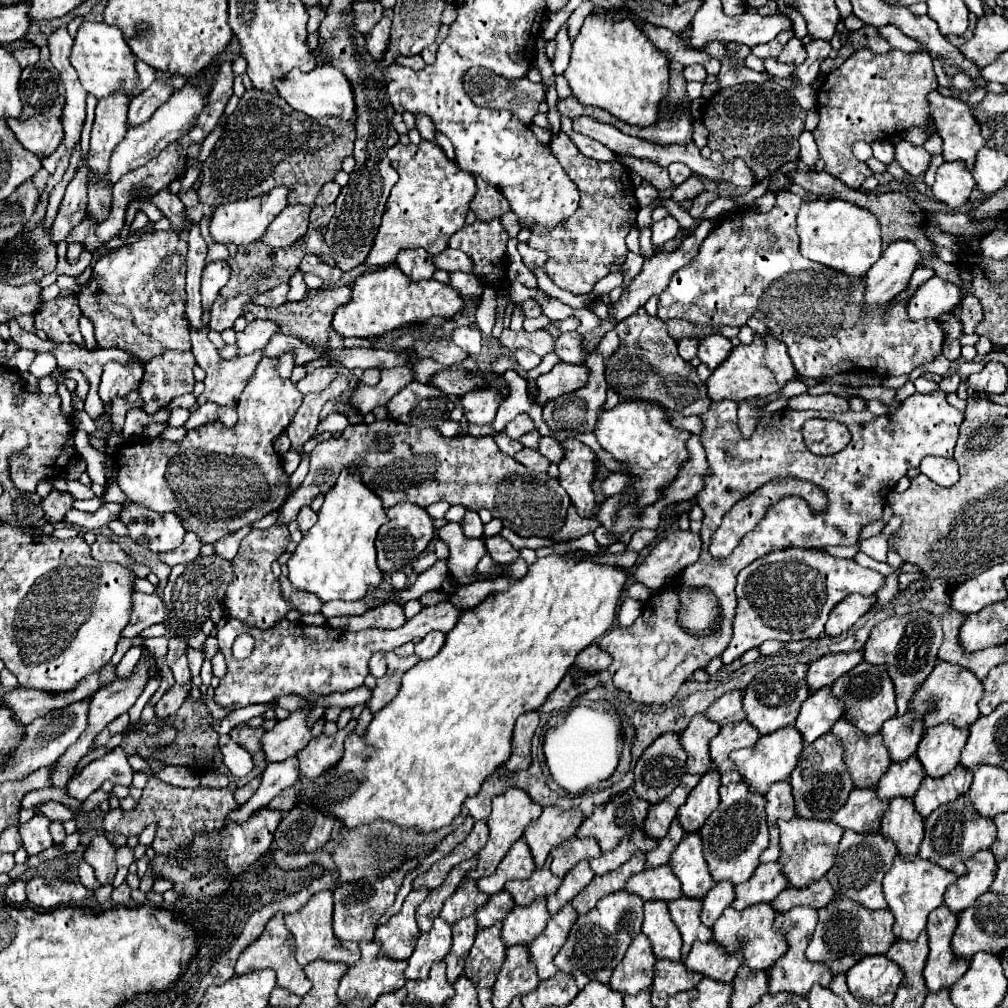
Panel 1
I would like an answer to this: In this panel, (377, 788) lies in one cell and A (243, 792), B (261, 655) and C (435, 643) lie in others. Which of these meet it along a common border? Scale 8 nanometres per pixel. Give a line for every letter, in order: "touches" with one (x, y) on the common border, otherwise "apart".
A: apart
B: touches (457, 622)
C: touches (437, 652)

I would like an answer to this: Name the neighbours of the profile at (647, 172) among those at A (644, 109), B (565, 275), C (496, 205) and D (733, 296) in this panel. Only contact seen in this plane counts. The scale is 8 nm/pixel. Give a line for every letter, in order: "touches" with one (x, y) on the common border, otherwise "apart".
A: apart
B: touches (625, 165)
C: apart
D: apart

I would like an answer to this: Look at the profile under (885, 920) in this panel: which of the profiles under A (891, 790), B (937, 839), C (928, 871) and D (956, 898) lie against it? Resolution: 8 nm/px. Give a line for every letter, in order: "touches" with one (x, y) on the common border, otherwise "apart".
A: apart
B: apart
C: touches (893, 922)
D: apart

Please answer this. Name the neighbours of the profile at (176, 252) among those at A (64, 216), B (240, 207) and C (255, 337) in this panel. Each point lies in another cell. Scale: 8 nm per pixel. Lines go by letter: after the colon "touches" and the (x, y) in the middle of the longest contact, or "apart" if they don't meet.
A: apart
B: apart
C: apart

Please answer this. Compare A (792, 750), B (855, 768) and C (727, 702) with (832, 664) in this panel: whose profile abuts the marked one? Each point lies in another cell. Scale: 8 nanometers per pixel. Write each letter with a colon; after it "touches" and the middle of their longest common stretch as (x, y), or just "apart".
A: apart
B: apart
C: apart

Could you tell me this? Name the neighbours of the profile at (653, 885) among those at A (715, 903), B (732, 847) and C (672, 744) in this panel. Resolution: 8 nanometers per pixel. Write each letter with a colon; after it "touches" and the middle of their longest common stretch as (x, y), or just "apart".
A: apart
B: apart
C: apart

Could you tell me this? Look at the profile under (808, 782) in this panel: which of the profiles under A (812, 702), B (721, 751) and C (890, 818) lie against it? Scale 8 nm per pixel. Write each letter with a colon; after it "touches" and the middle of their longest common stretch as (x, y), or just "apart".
A: touches (817, 738)
B: apart
C: apart

